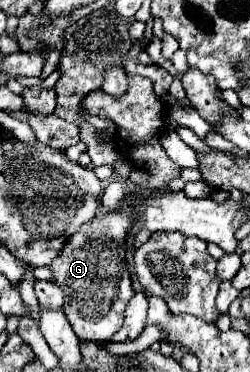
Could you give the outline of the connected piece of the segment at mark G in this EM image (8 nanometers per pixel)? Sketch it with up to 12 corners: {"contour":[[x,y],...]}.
{"contour":[[131,204],[99,212],[49,266],[79,340],[109,342],[135,294]]}

